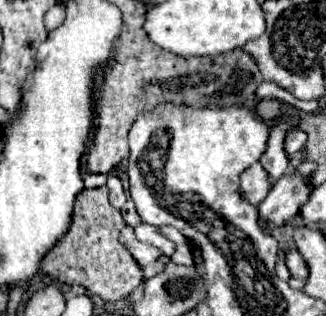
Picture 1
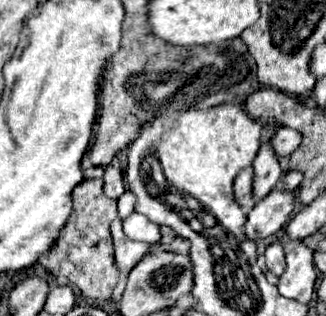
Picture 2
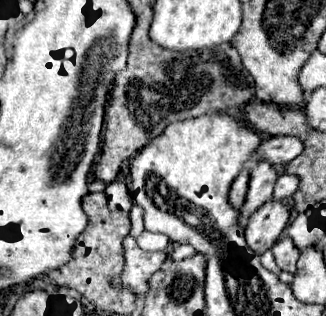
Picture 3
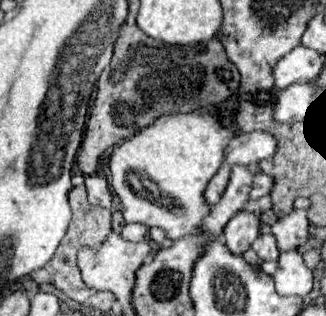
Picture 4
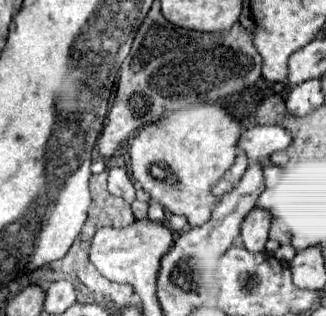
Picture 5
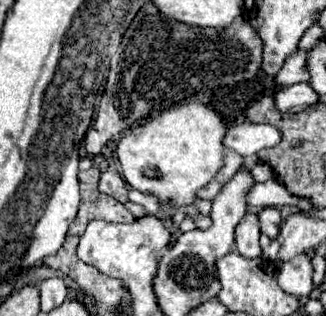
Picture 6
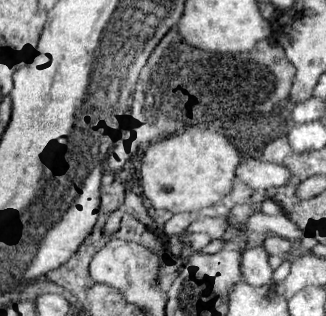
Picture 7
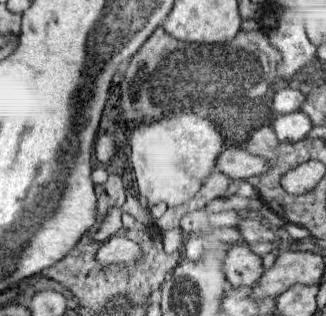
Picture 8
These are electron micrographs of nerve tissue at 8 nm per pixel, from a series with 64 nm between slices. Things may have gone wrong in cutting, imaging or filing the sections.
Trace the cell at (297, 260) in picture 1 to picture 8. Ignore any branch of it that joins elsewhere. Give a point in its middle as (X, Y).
(256, 233)

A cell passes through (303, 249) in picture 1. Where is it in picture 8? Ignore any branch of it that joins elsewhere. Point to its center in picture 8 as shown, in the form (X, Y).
(298, 305)

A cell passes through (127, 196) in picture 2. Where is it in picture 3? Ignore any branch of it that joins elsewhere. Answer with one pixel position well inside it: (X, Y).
(137, 215)

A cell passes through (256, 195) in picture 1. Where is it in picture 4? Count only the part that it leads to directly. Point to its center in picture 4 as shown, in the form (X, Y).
(218, 186)

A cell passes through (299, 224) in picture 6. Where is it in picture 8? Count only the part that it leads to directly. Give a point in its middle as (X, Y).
(293, 267)

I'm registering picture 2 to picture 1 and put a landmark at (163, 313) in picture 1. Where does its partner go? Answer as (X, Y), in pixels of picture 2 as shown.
(140, 306)

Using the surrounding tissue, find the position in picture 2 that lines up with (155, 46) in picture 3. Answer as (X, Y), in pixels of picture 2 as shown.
(162, 35)

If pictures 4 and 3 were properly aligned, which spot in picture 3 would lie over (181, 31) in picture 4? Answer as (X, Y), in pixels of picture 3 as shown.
(199, 34)

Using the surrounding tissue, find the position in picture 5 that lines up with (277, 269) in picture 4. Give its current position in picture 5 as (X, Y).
(294, 260)

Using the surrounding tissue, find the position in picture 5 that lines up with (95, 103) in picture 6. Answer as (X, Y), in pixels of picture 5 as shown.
(108, 102)

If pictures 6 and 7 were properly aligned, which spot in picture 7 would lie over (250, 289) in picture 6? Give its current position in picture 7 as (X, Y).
(256, 312)

